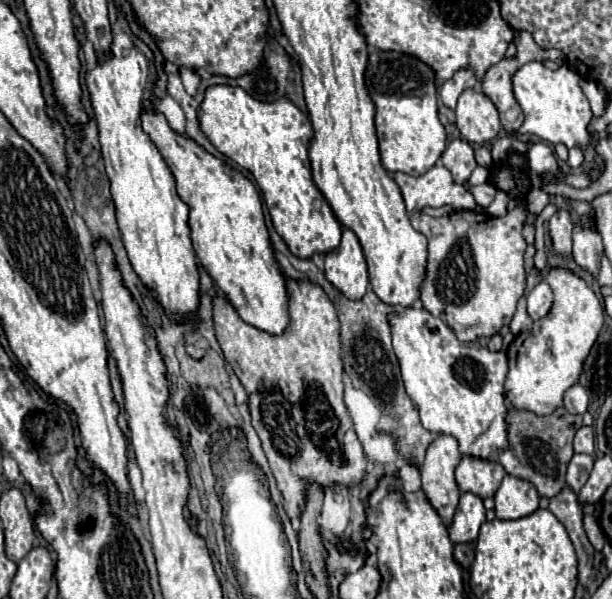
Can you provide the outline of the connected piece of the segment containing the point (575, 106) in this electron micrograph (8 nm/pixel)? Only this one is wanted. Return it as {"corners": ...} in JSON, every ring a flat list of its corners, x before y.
{"corners":[[528,62,514,74,514,96,524,110,524,124,520,128,522,134,534,134,550,144,564,144,566,148,580,148,592,144,592,134,588,130,594,114,590,110,590,102,584,96,580,84,580,76,570,66,560,66,558,70,548,70,542,62]]}

